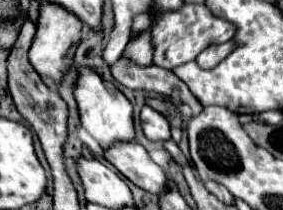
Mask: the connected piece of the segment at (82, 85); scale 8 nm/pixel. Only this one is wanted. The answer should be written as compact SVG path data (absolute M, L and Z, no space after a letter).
M82 67L78 71L78 79L74 83L74 97L80 111L80 121L84 129L98 141L102 149L112 145L112 141L132 141L134 139L134 119L132 119L132 105L120 93L120 89L104 81L92 67Z

